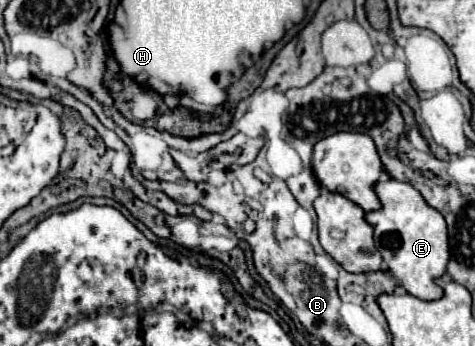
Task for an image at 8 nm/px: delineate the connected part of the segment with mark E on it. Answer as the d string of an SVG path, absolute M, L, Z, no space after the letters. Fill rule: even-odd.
M385 171L375 185L375 193L381 201L381 209L365 213L365 221L373 227L375 247L383 257L385 269L407 293L429 301L439 299L443 295L443 289L435 285L435 279L445 273L449 261L447 225L443 215L429 207L413 185L390 179Z

